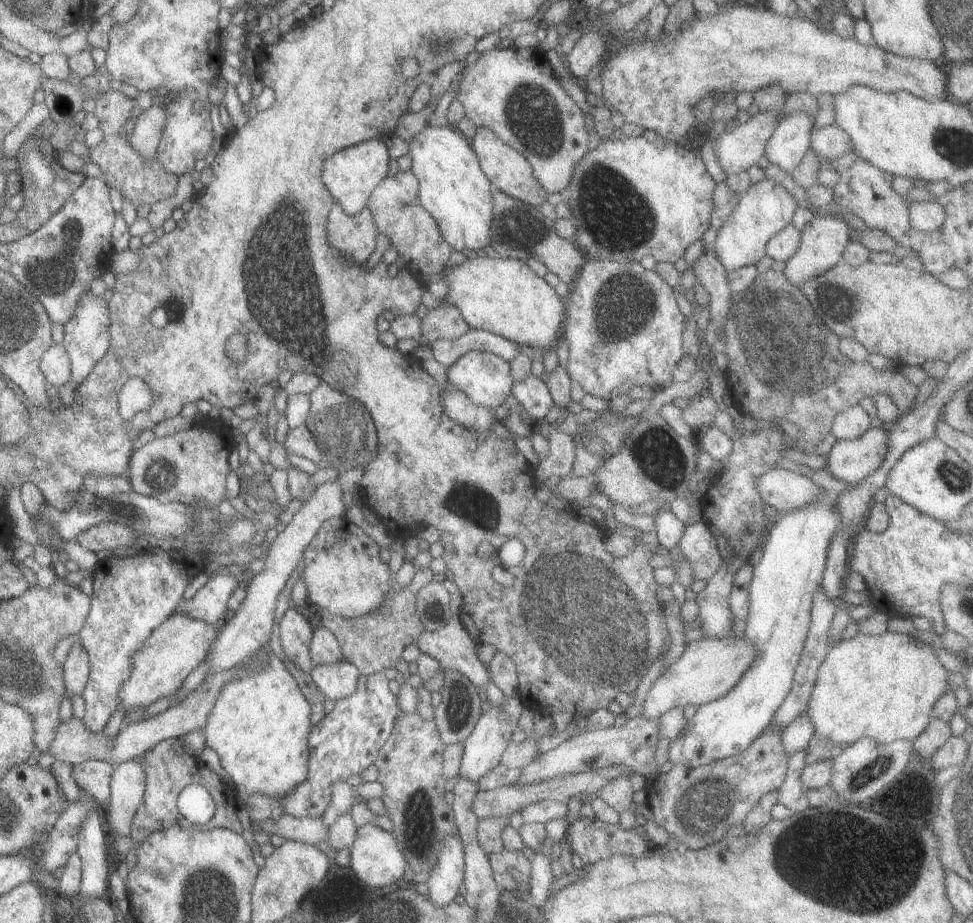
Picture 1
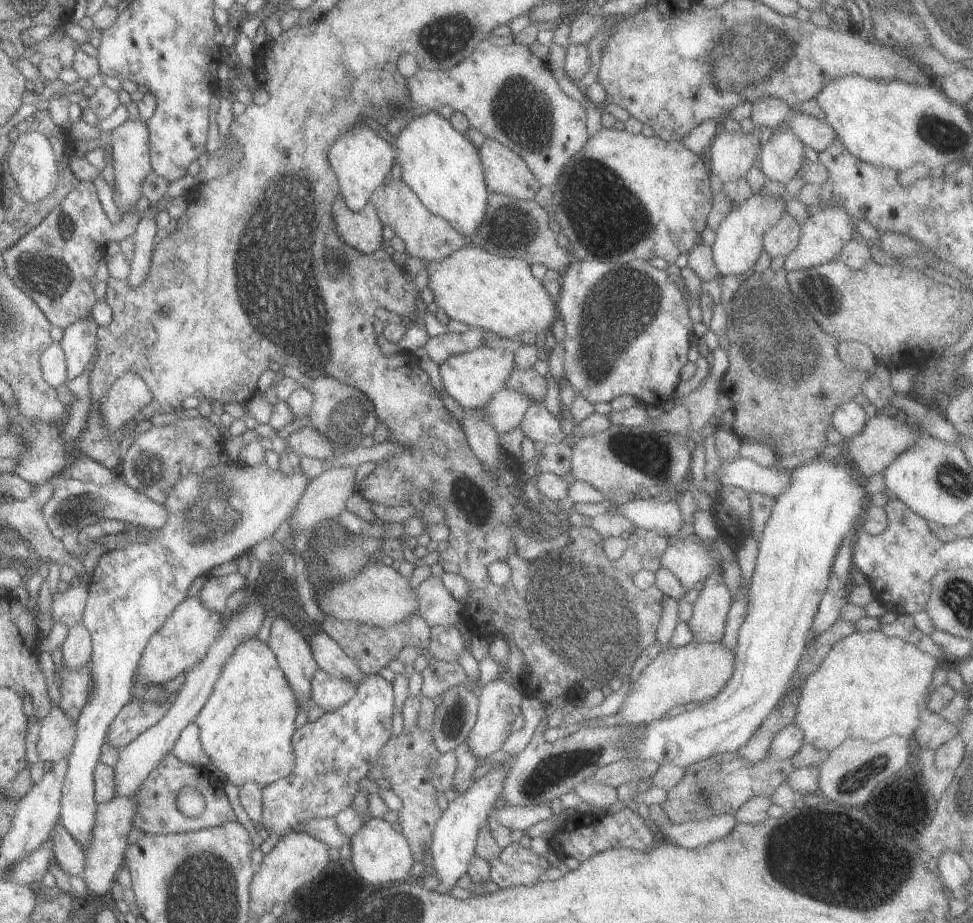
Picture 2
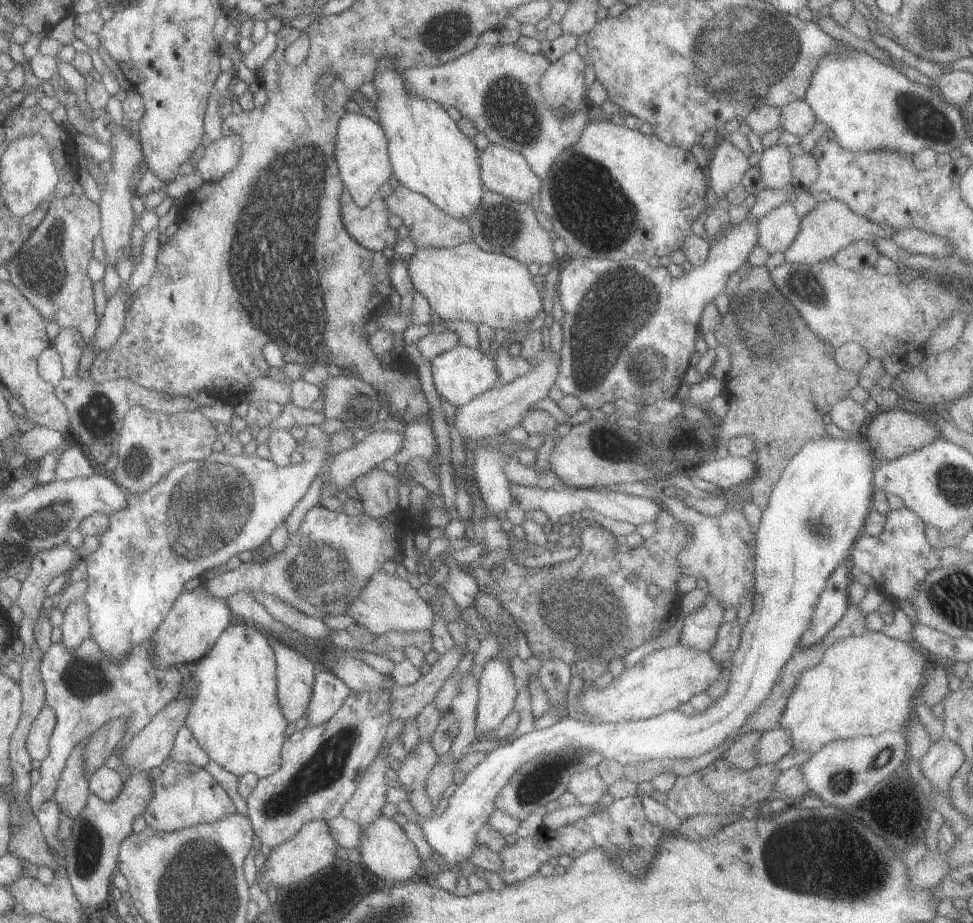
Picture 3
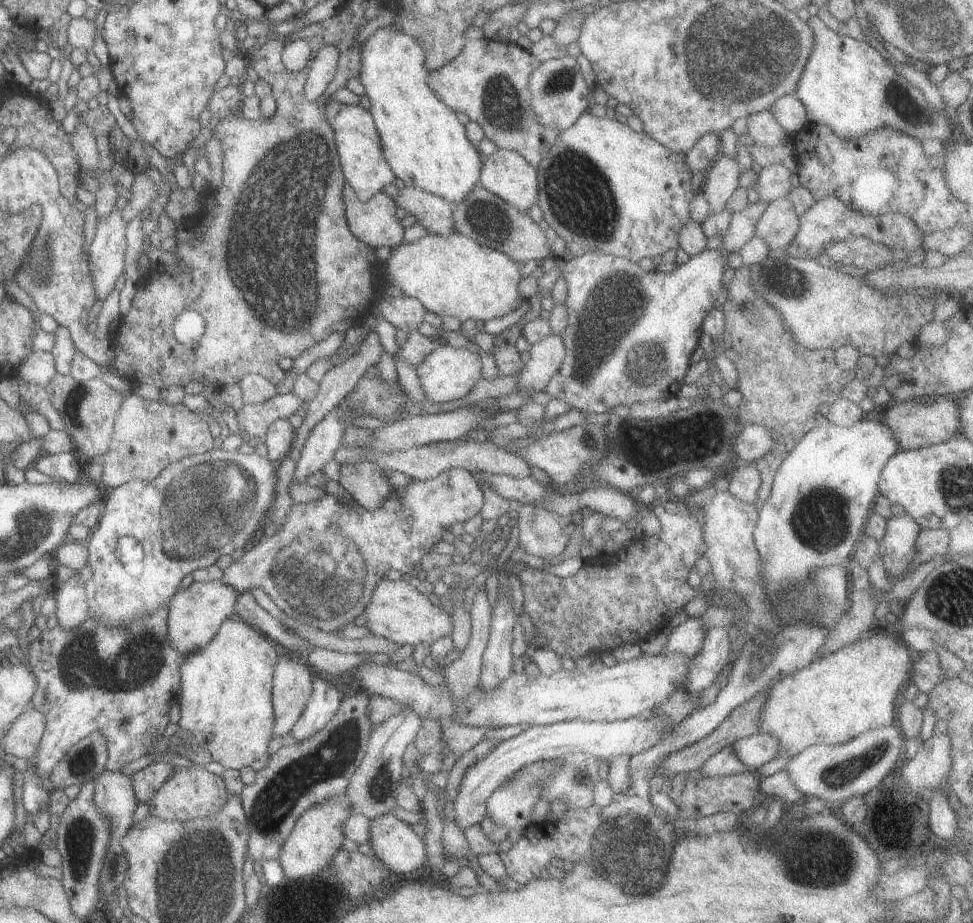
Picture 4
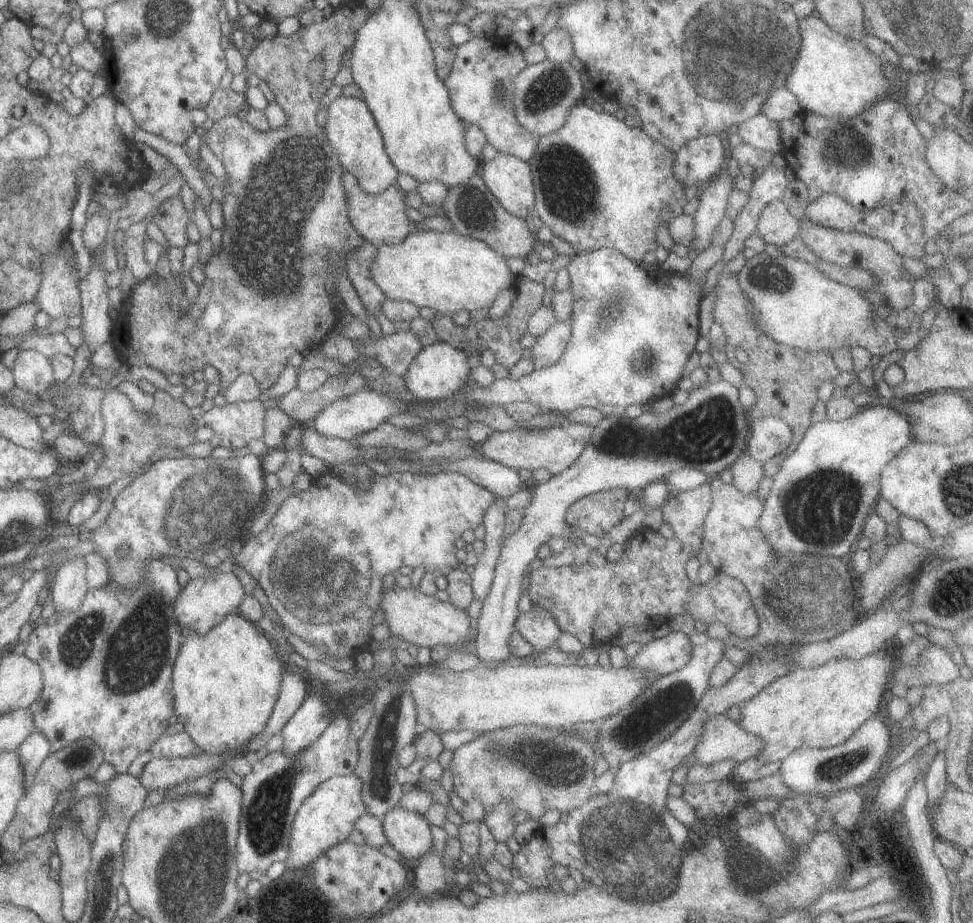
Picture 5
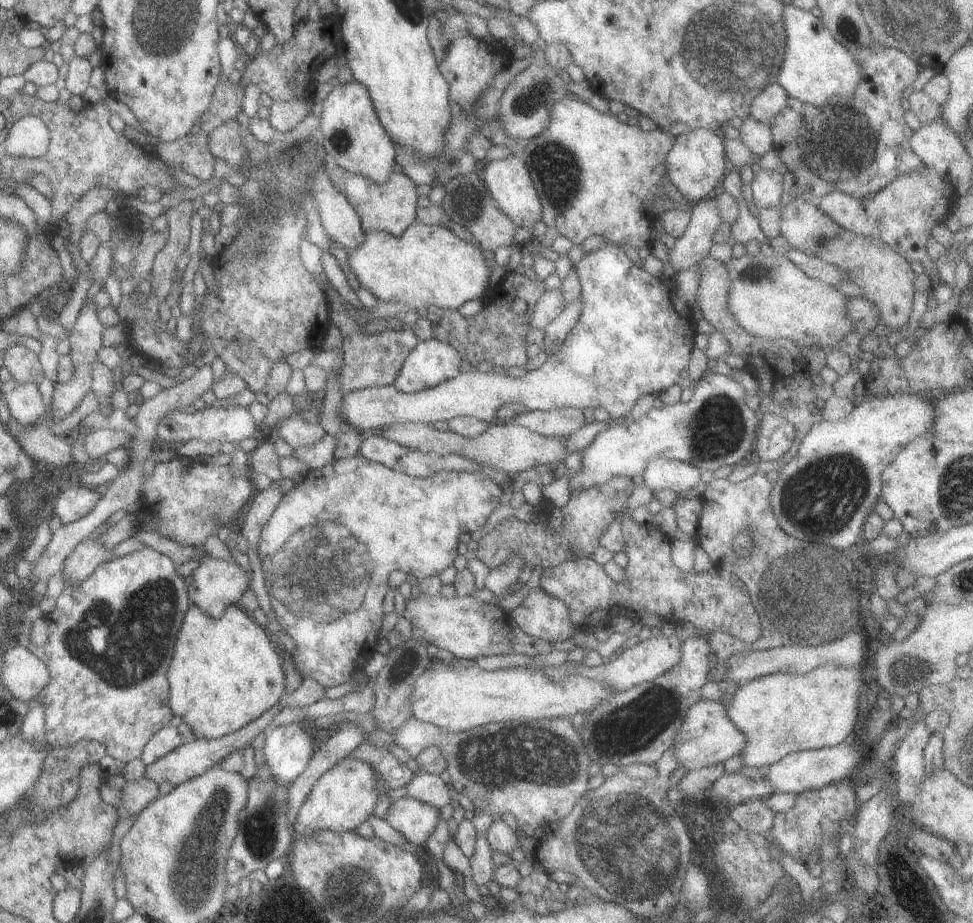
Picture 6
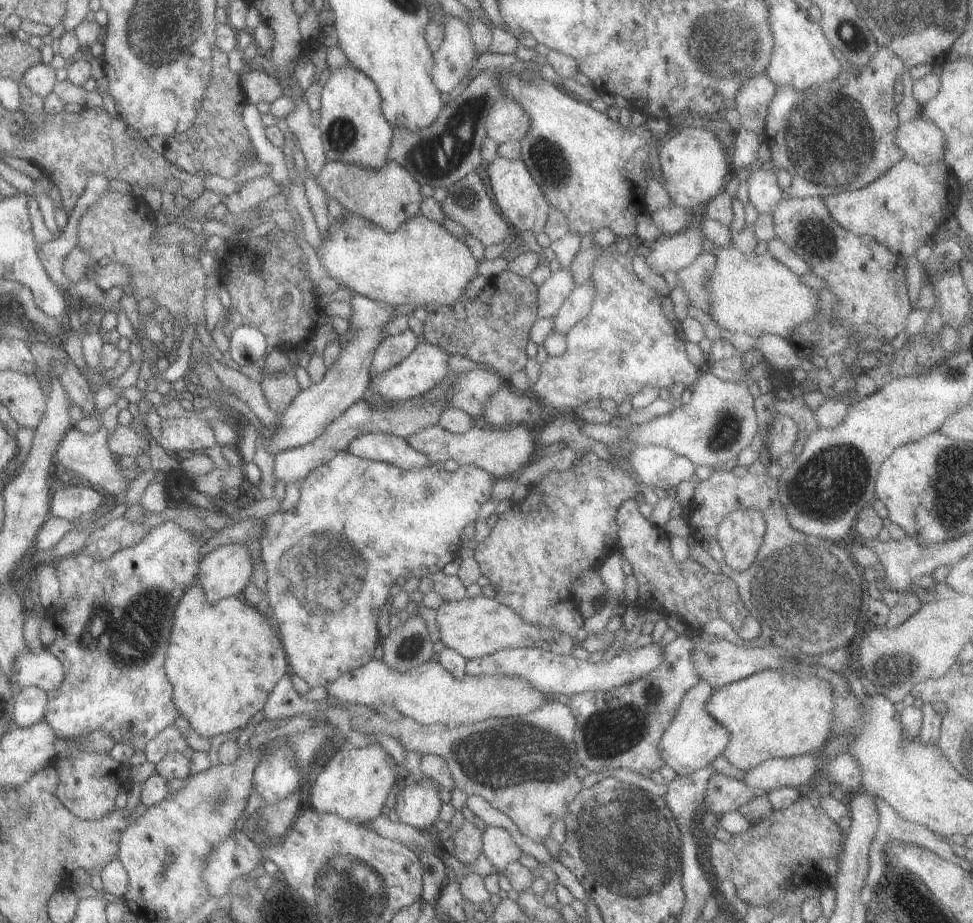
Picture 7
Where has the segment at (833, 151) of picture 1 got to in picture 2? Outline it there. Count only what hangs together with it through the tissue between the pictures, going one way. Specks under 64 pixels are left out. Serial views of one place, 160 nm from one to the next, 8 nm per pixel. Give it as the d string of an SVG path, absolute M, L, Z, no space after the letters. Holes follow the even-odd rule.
M791 111L783 122L787 125L785 130L791 131L805 146L817 153L827 148L836 138L835 131L815 117Z

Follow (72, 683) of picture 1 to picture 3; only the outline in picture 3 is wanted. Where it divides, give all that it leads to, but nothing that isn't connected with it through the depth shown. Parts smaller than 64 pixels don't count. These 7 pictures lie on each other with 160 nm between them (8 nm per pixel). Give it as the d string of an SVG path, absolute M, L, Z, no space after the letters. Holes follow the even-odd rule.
M79 599L67 605L62 613L63 618L59 627L61 630L60 643L67 650L73 650L90 636L87 607L83 599Z

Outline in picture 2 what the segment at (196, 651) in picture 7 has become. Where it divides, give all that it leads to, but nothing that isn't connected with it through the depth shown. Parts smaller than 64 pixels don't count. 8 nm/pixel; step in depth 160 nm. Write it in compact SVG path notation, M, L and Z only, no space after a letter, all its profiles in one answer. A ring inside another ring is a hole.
M256 637L236 645L233 654L224 663L214 682L211 694L193 720L198 728L198 739L210 764L225 774L226 782L240 787L244 782L254 782L260 787L286 777L293 768L294 754L291 741L295 732L295 715L299 702L289 688L276 663L276 658L267 646Z

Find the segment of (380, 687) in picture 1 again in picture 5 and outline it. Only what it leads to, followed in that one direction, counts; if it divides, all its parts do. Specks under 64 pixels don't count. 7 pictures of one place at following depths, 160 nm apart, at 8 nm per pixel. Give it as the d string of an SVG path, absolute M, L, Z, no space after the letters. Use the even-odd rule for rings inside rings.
M340 705L335 711L335 718L325 727L325 730L296 755L288 755L281 751L267 753L252 765L249 774L241 780L241 802L239 828L234 842L233 862L238 874L249 873L251 870L265 872L266 868L275 861L284 861L287 853L287 842L291 823L303 800L327 778L333 775L351 775L358 759L358 741L351 738L349 732L349 709Z

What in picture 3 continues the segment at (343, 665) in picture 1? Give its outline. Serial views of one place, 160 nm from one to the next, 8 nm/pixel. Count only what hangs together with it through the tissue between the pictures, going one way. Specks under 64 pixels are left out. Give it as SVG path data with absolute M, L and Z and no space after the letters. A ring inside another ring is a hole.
M327 670L315 673L305 712L306 724L315 726L331 718L350 691L350 688L333 673Z

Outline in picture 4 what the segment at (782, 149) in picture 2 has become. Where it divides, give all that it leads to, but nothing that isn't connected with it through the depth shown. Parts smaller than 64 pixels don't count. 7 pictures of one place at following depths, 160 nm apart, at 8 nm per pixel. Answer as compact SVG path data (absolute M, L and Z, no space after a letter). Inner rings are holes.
M779 163L761 168L757 174L757 202L769 203L777 198L786 197L792 187L789 175L789 170Z

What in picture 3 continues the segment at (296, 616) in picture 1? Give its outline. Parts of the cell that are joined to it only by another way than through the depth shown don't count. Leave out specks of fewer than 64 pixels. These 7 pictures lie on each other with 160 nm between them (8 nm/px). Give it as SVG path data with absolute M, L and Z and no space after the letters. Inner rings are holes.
M266 636L274 652L276 697L281 714L287 722L293 723L306 712L315 665L293 647L283 645L277 638Z

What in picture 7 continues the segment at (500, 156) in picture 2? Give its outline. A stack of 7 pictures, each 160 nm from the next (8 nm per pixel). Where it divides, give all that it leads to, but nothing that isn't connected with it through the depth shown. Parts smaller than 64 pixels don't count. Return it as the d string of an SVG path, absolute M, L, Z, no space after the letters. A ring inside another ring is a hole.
M496 156L487 165L487 180L489 180L489 188L491 188L489 194L497 210L512 228L518 232L529 230L533 235L542 232L551 208L521 159L507 160Z

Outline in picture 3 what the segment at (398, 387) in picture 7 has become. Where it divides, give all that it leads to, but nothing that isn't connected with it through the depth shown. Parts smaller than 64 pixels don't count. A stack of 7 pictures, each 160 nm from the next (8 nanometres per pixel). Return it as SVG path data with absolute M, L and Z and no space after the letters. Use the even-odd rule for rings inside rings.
M455 345L431 359L430 371L435 392L439 398L453 406L467 404L472 398L489 389L496 389L500 382L494 360L487 358L485 352L478 348Z

